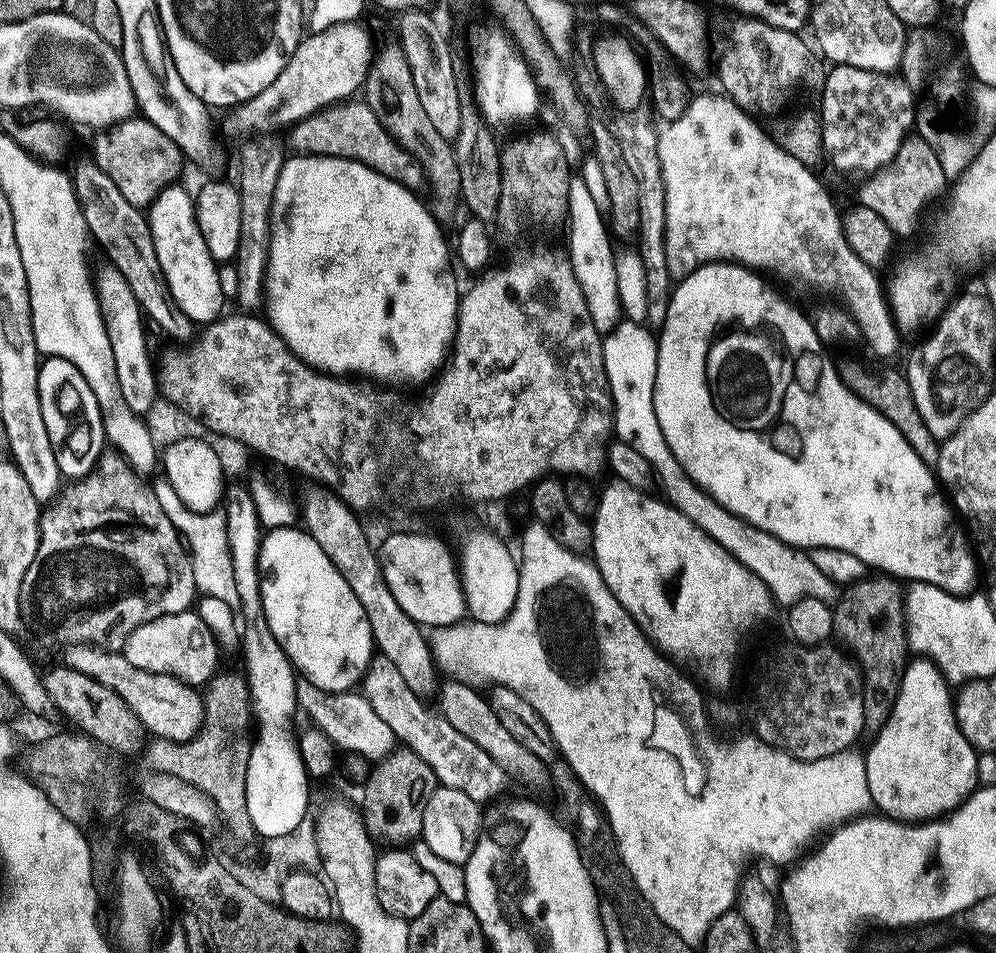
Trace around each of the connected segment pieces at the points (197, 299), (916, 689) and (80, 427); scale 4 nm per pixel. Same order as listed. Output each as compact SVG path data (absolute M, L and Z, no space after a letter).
M169 186L163 189L152 201L146 215L148 225L152 227L154 250L162 266L164 280L168 284L168 293L172 302L196 326L207 326L221 319L225 311L226 297L218 283L218 262L206 250L206 238L198 230L194 200L181 186Z
M913 659L905 667L888 721L864 762L873 805L880 807L885 817L932 822L955 812L977 787L978 752L960 733L947 686L944 673L927 659Z
M57 356L47 357L41 363L38 374L38 398L42 402L42 422L46 422L46 434L50 434L50 446L58 458L58 470L61 477L75 482L87 477L88 473L97 467L96 459L100 456L100 451L106 448L106 437L104 434L104 417L100 414L98 398L94 390L82 378L78 366L66 362Z

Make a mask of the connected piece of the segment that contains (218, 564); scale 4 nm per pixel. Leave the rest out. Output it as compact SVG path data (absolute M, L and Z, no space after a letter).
M163 478L151 481L150 490L158 498L158 506L166 514L166 518L175 526L186 545L194 566L194 582L197 593L201 597L209 596L226 602L233 610L239 609L241 585L236 583L236 574L232 565L232 550L228 545L228 531L223 511L192 512L184 505L182 498L178 498L178 490L170 486L170 482Z

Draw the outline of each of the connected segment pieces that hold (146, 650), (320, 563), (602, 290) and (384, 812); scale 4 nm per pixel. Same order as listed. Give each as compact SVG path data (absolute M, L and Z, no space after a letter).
M196 610L170 613L138 626L126 638L122 654L126 662L130 662L130 666L138 666L142 670L167 676L177 676L184 683L193 686L207 685L217 671L216 639Z
M299 527L273 528L260 541L258 557L260 569L260 604L264 607L264 620L268 623L271 639L277 640L287 654L292 667L303 679L327 692L347 692L361 683L374 655L372 627L358 602L354 590L330 562L330 558L314 542L307 531Z
M569 179L568 182L568 258L570 270L578 278L578 286L584 295L590 318L601 334L607 334L621 323L618 279L615 277L614 245L608 241L605 217L594 204L593 194L588 191L589 181Z
M407 750L393 751L392 755L379 761L371 769L367 783L362 788L362 813L368 835L377 845L389 844L387 847L392 850L421 839L426 802L436 792L437 787L434 770L426 762L422 762L418 754Z

